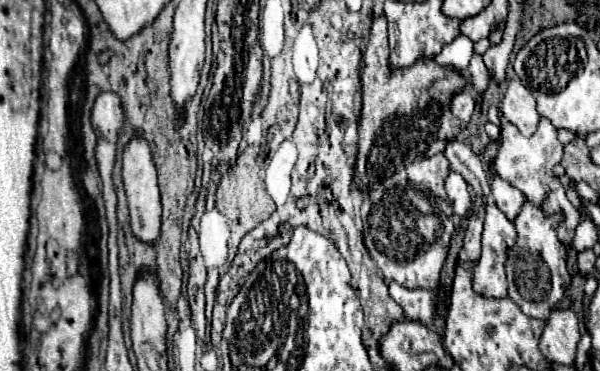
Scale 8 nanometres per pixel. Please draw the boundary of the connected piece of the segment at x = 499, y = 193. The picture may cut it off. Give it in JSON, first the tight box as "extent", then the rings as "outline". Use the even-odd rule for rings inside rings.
{"extent":[490,177,526,223],"outline":[[[494,177],[490,187],[492,187],[494,203],[498,205],[498,209],[502,209],[502,213],[514,223],[514,217],[518,217],[526,197],[516,187],[512,187],[508,181],[504,181],[500,177]]]}

